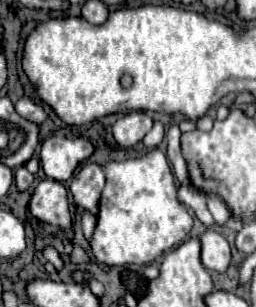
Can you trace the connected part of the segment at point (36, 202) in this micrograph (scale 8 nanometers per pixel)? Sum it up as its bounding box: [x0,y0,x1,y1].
[30,180,72,232]

